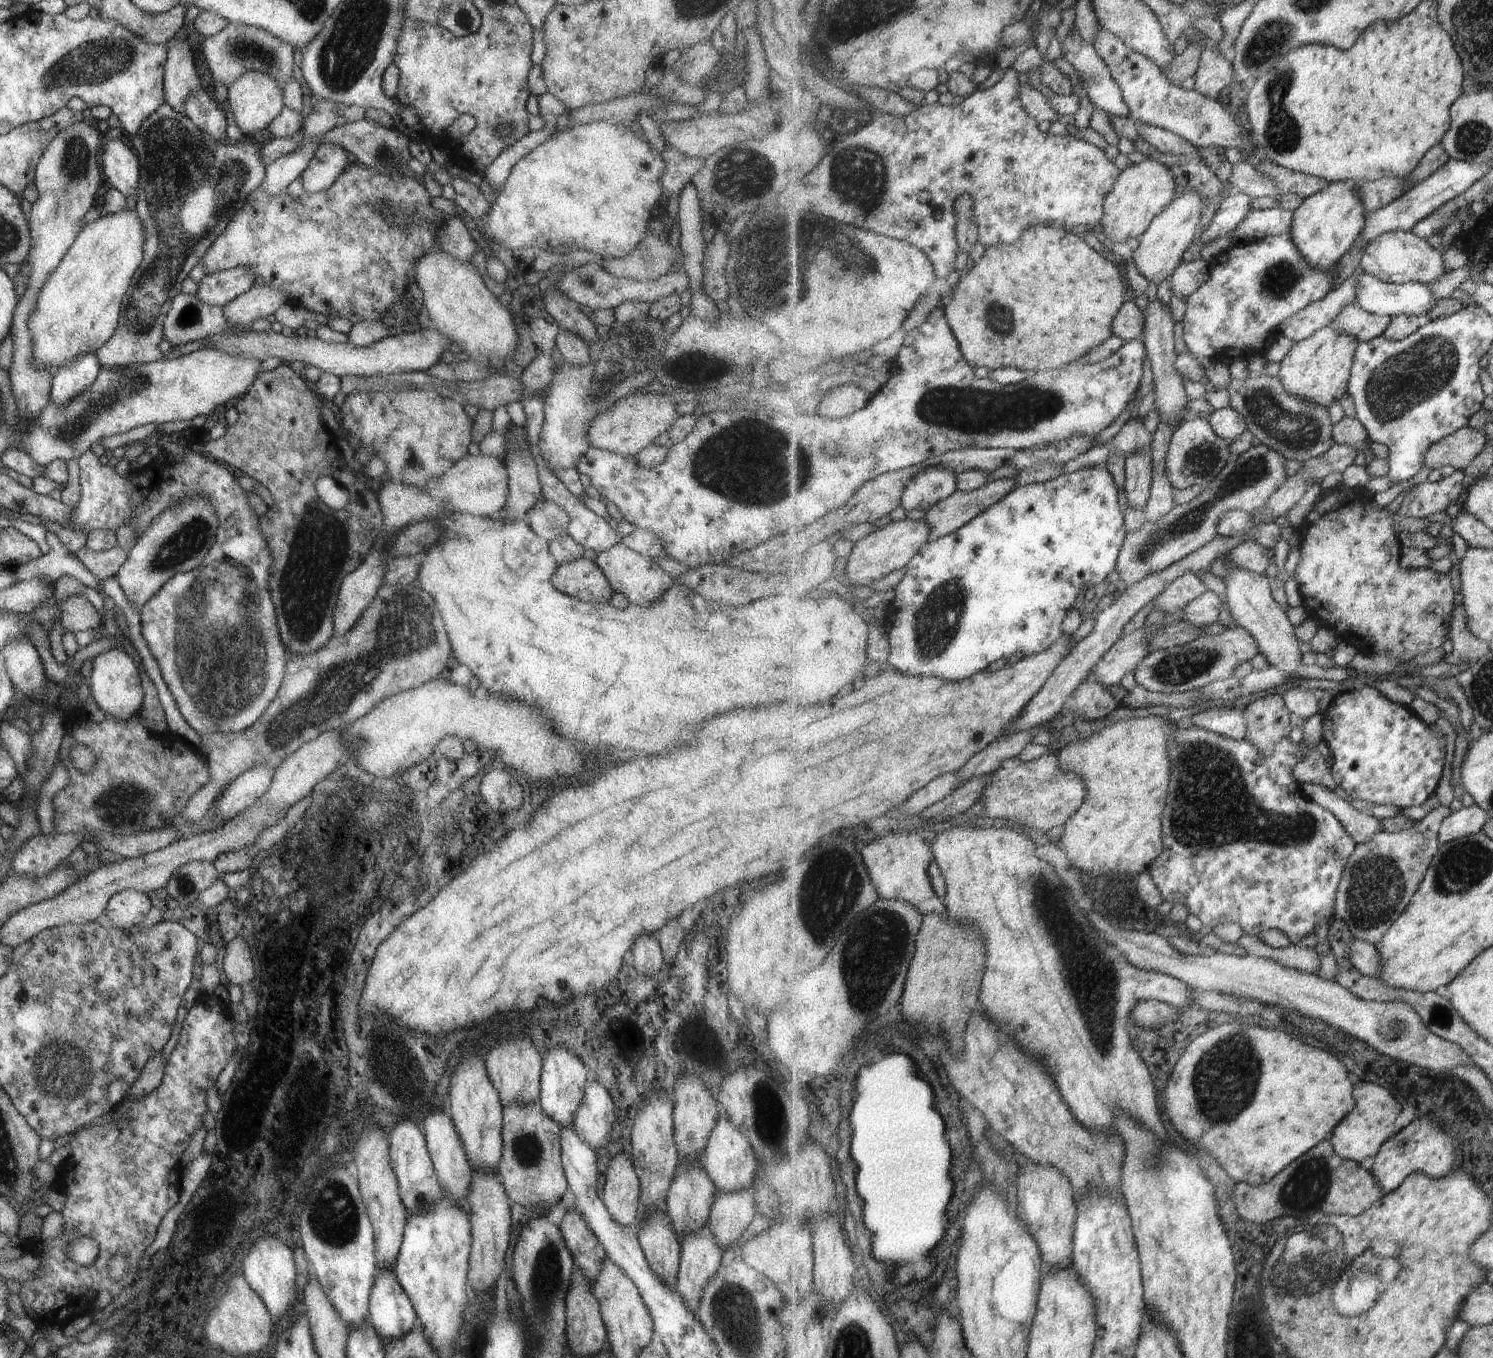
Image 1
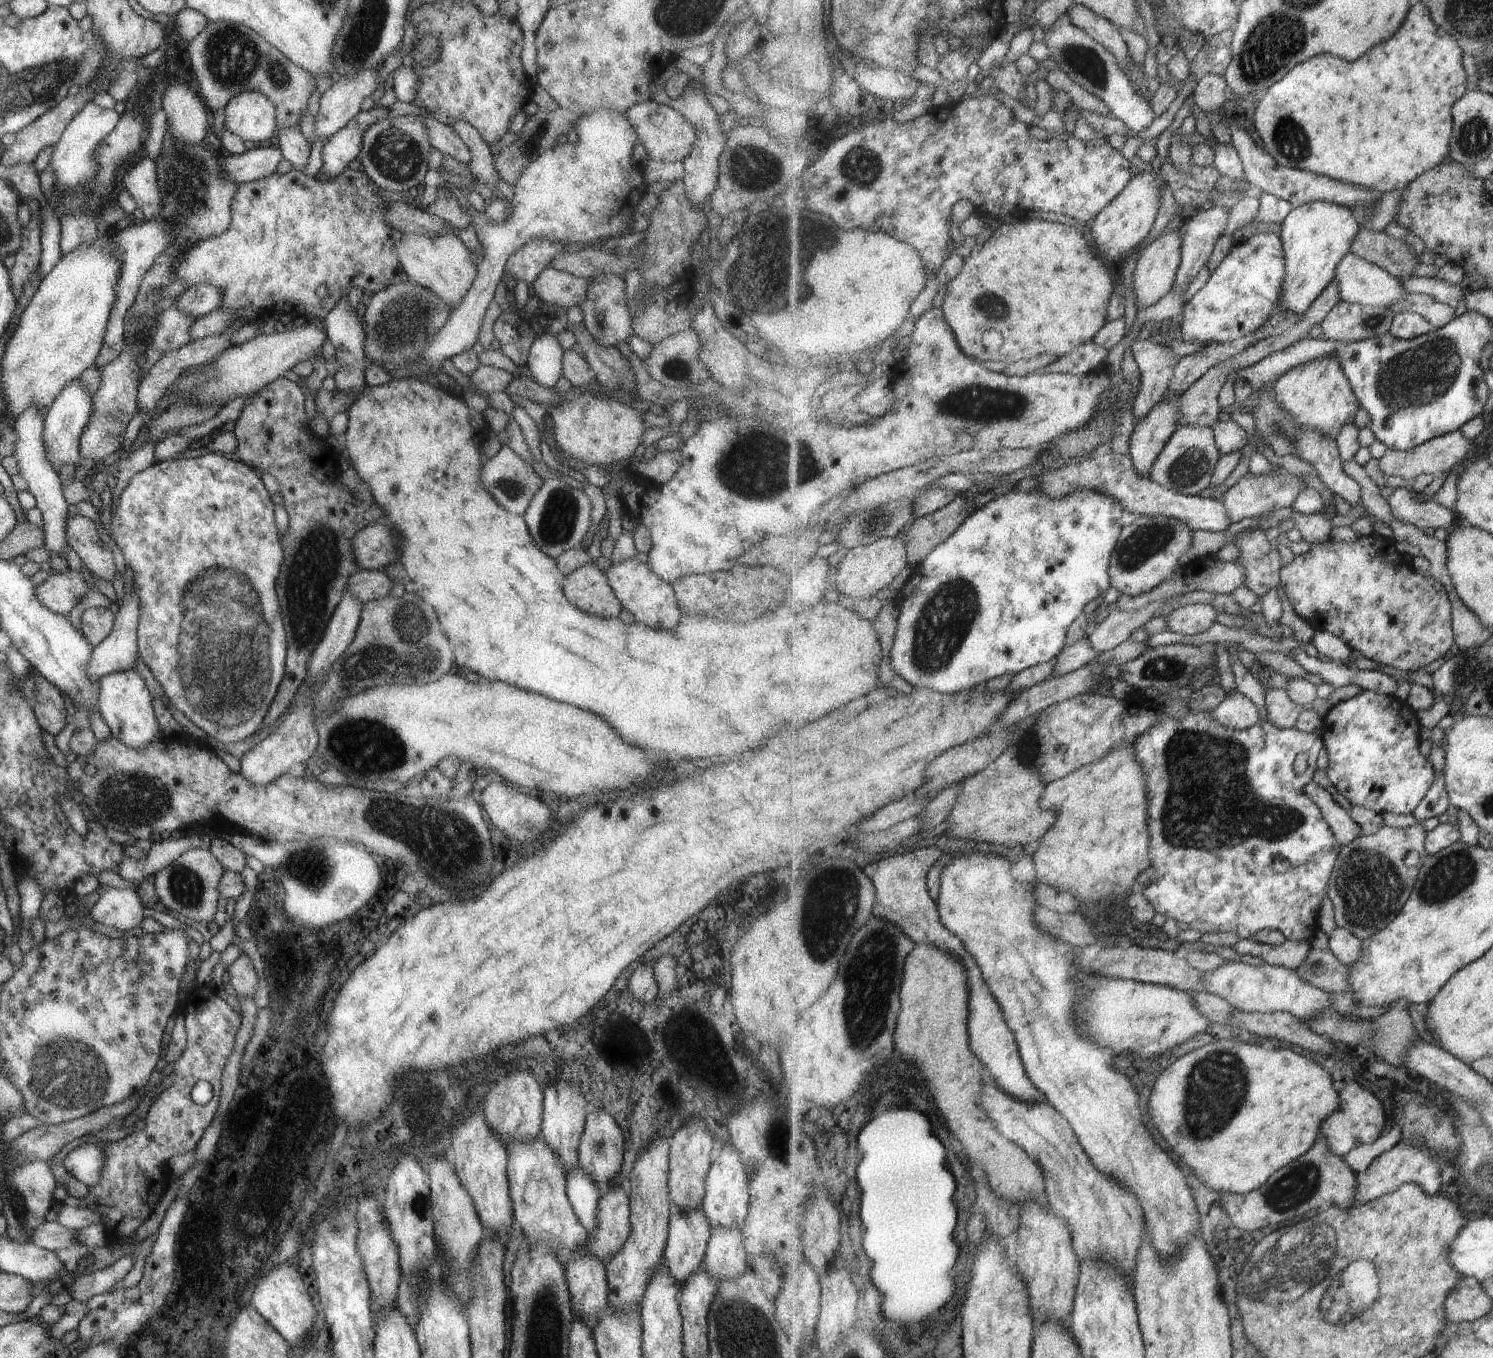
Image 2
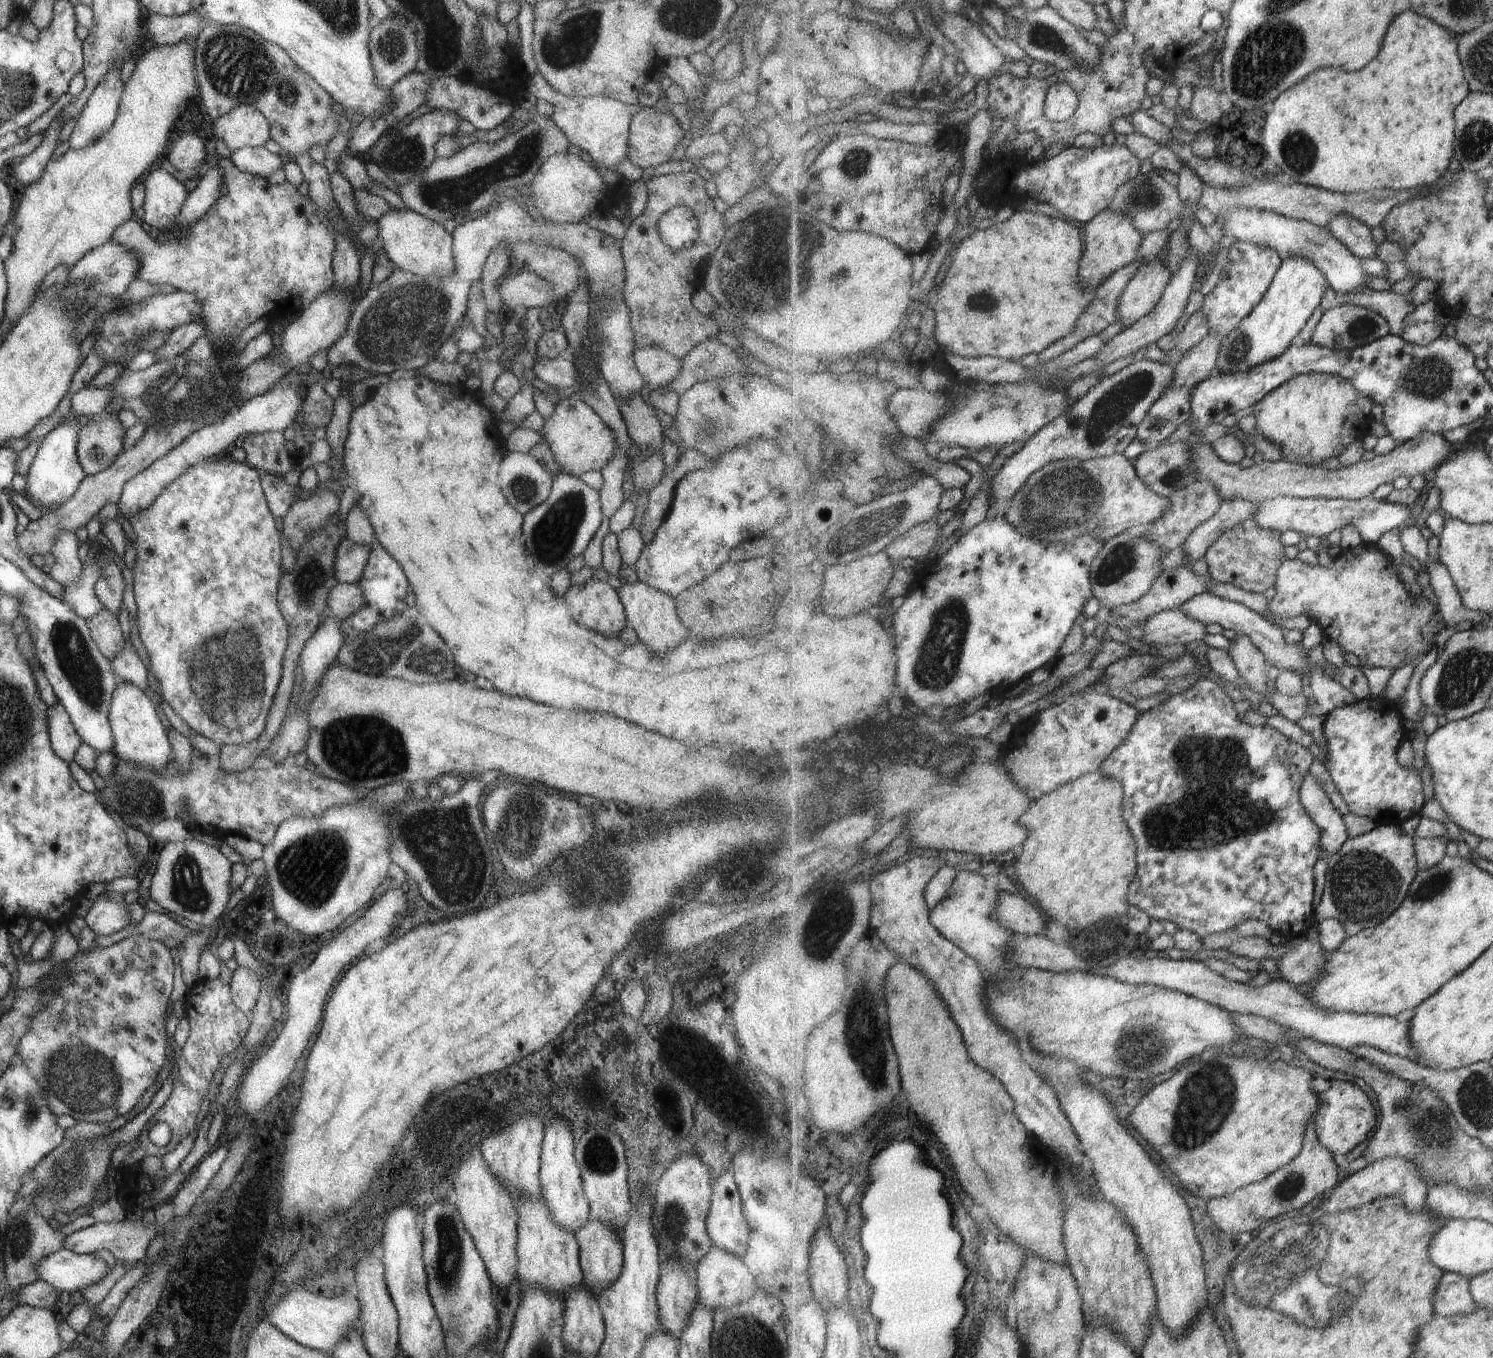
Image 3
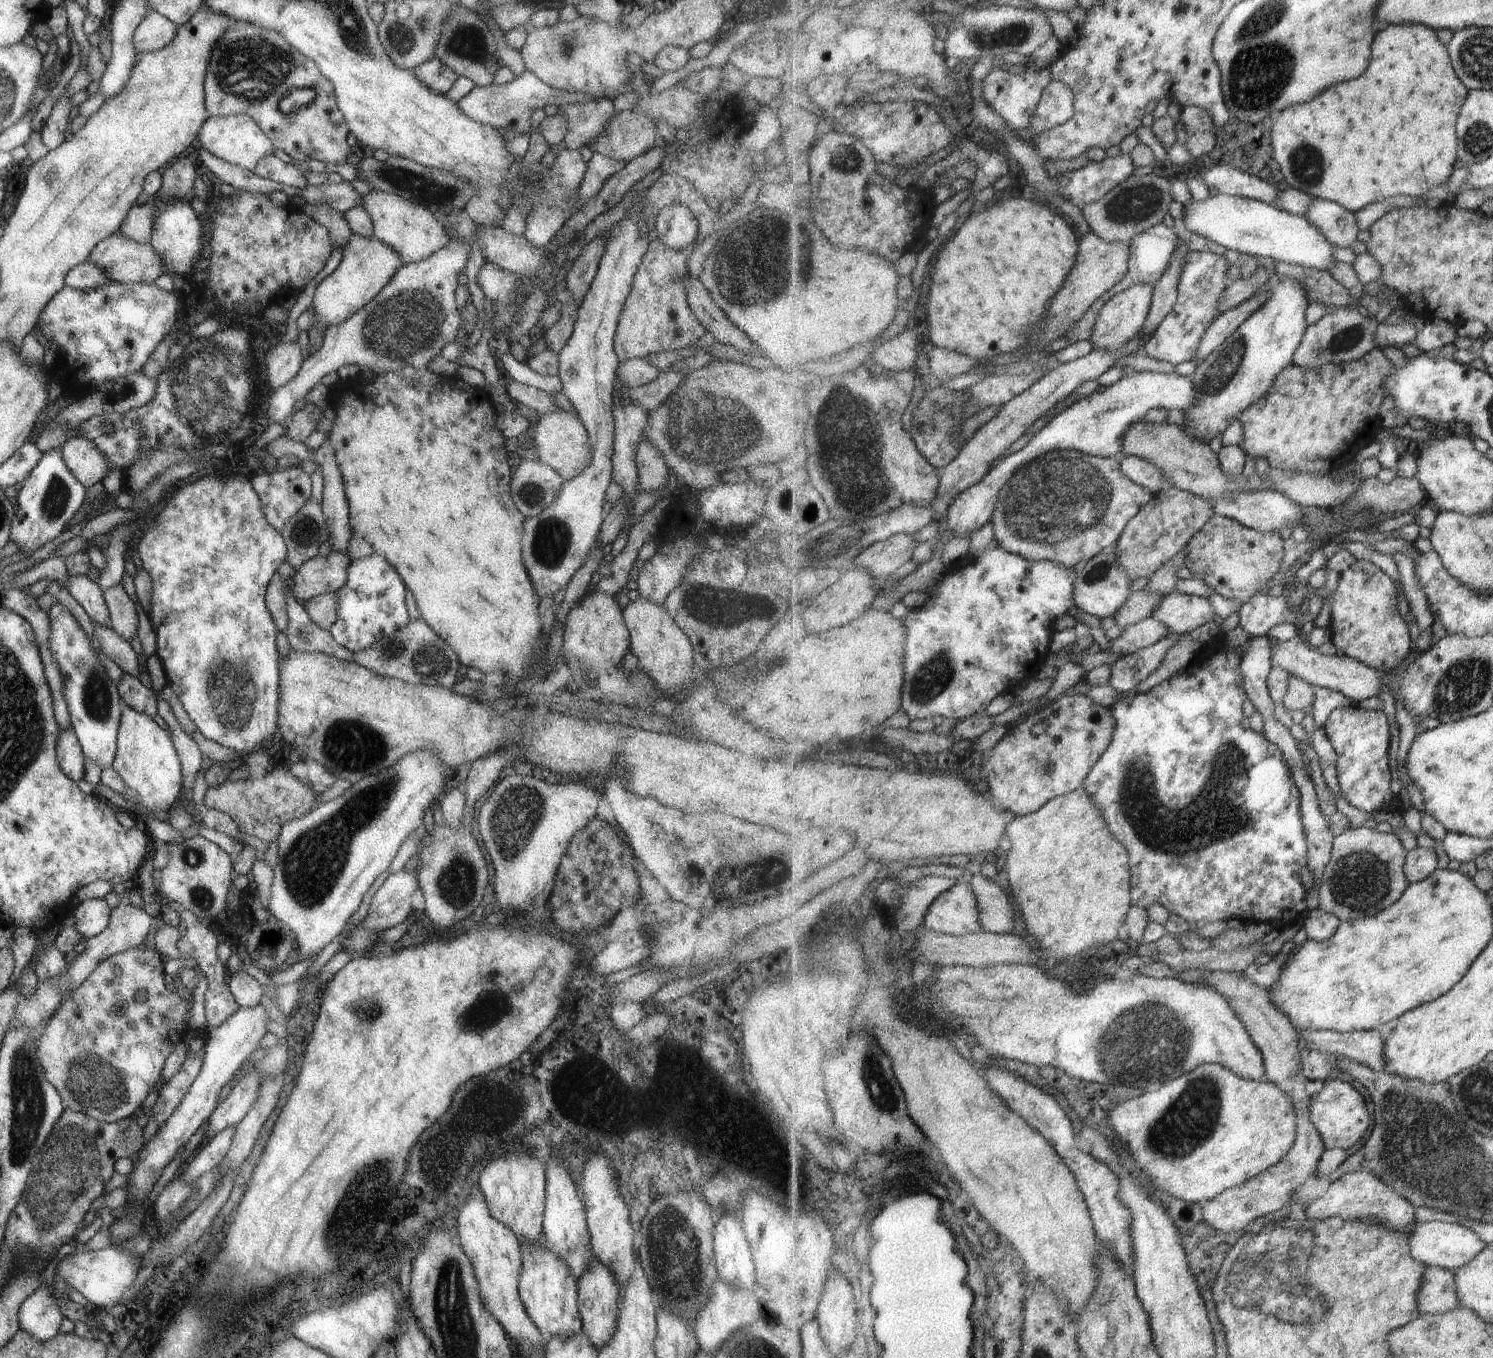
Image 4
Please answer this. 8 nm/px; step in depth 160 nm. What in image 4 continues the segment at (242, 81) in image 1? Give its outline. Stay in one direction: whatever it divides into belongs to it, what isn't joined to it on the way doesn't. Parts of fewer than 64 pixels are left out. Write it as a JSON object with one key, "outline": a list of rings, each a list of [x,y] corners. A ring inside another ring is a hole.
{"outline":[[[233,114],[228,116],[209,116],[198,131],[199,142],[203,149],[209,151],[213,156],[235,164],[243,170],[251,171],[255,168],[255,162],[266,156],[272,154],[273,146],[263,134],[259,124],[251,119],[251,116],[243,114]]]}

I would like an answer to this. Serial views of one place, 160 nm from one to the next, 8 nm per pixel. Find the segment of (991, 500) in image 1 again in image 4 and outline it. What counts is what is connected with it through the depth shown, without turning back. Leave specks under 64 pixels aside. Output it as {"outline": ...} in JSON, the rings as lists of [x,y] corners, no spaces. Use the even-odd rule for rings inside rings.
{"outline":[[[913,533],[893,535],[888,540],[873,544],[867,550],[863,550],[851,568],[865,568],[878,580],[890,577],[903,564],[912,560],[913,548],[916,546]]]}

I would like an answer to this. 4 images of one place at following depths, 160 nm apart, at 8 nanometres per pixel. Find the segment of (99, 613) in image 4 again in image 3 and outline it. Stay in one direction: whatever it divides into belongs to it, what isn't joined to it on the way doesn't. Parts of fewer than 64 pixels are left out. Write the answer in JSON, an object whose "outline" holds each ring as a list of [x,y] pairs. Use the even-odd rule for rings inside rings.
{"outline":[[[59,530],[49,553],[54,558],[53,565],[49,571],[49,578],[59,582],[62,586],[73,586],[79,578],[84,565],[81,565],[77,557],[79,542],[71,530]]]}

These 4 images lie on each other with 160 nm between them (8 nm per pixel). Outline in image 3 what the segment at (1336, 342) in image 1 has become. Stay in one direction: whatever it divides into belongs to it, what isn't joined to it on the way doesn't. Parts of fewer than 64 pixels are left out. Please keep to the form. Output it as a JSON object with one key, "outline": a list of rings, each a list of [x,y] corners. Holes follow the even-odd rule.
{"outline":[[[1310,373],[1301,374],[1295,379],[1275,388],[1270,395],[1256,403],[1252,416],[1256,418],[1256,430],[1259,430],[1269,442],[1281,446],[1283,459],[1303,465],[1319,465],[1329,458],[1339,458],[1349,444],[1355,440],[1363,441],[1370,432],[1373,422],[1371,410],[1373,400],[1359,392],[1351,380],[1337,374]]]}

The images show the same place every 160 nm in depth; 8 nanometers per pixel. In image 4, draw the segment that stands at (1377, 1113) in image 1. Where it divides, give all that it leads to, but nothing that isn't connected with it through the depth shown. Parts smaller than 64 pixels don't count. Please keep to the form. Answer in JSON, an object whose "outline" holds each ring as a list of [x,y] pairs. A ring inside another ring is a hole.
{"outline":[[[1331,1080],[1324,1083],[1322,1091],[1312,1097],[1311,1121],[1321,1134],[1327,1149],[1341,1148],[1344,1151],[1355,1146],[1371,1126],[1371,1114],[1363,1096],[1347,1082]]]}

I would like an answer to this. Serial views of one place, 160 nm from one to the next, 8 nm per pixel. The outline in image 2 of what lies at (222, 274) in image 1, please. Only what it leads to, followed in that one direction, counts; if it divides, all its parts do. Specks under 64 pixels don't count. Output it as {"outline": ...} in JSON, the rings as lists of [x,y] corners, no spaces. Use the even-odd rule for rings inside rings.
{"outline":[[[195,284],[187,287],[175,297],[174,306],[177,310],[183,310],[185,314],[191,314],[197,319],[217,309],[221,302],[221,290],[213,284]]]}

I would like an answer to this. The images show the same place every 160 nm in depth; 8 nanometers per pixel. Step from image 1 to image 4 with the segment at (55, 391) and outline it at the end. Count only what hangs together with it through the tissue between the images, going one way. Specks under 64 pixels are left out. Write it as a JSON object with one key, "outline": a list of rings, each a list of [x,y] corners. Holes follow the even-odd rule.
{"outline":[[[53,448],[43,452],[43,456],[29,475],[21,482],[21,490],[12,500],[14,517],[10,522],[11,542],[15,542],[19,551],[36,550],[45,543],[56,538],[67,526],[73,512],[81,506],[85,496],[85,488],[65,466],[61,448]]]}

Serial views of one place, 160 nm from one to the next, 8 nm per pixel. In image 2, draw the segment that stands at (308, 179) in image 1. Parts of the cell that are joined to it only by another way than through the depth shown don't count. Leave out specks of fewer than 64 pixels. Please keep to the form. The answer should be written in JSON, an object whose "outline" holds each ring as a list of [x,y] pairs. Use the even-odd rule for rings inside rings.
{"outline":[[[374,105],[367,112],[359,111],[339,132],[335,132],[331,138],[328,138],[321,149],[322,163],[317,172],[317,178],[327,182],[345,170],[349,162],[359,154],[363,132],[371,124],[388,117],[387,109]]]}

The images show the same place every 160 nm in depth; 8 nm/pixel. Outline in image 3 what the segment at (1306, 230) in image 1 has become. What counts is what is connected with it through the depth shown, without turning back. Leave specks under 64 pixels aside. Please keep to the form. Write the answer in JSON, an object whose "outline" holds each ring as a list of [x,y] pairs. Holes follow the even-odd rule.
{"outline":[[[1289,256],[1282,260],[1282,268],[1265,298],[1250,316],[1247,316],[1233,334],[1222,340],[1218,358],[1218,374],[1239,374],[1283,356],[1293,345],[1295,338],[1307,327],[1307,322],[1322,307],[1329,290],[1327,276],[1309,260]]]}

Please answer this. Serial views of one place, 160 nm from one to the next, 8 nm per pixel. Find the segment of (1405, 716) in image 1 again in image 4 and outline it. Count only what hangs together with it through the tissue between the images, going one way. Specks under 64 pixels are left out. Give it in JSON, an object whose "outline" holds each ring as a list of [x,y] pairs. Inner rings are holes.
{"outline":[[[1357,706],[1337,708],[1324,727],[1333,742],[1338,762],[1338,782],[1343,798],[1365,812],[1398,812],[1399,796],[1391,795],[1391,722],[1383,710],[1361,710]]]}

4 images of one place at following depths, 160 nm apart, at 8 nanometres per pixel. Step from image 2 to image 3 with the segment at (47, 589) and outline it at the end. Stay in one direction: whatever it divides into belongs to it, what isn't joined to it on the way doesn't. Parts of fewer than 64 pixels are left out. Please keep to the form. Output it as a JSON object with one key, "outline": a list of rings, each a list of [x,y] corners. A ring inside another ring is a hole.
{"outline":[[[99,558],[92,564],[87,562],[81,570],[79,578],[75,580],[75,584],[63,586],[61,601],[81,619],[95,614],[99,608],[102,608],[94,592],[94,585],[99,578],[101,568],[103,568],[103,558]]]}

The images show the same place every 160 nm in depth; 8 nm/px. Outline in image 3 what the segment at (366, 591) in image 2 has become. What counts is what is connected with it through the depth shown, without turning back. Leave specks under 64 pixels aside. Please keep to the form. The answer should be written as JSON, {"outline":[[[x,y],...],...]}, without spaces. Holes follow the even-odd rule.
{"outline":[[[357,582],[338,583],[327,596],[327,615],[344,620],[363,606],[363,592]]]}

